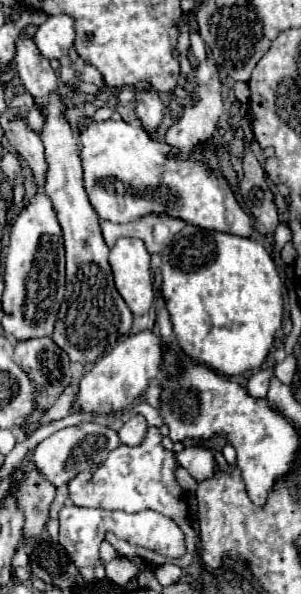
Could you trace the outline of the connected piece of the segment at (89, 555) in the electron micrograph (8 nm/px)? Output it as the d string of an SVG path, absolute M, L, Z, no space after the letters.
M67 503L59 511L59 543L69 553L71 561L77 567L97 563L99 545L105 539L107 531L113 531L123 541L145 547L149 551L157 551L159 555L165 555L171 559L179 559L185 555L185 533L181 531L181 527L173 519L169 519L157 511L145 509L141 515L137 515L137 513L133 515L133 513L125 513L125 511L87 509L87 507L77 507L73 503Z

